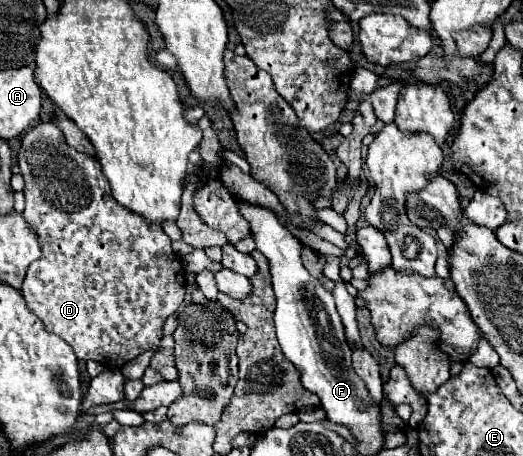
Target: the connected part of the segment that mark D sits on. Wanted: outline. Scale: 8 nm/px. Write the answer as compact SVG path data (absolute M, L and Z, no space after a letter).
M48 115L48 119L40 121L36 127L28 129L26 135L20 139L20 149L18 149L18 167L20 173L24 177L24 197L26 197L26 209L24 209L24 219L30 225L30 229L36 233L38 237L38 245L42 249L42 259L34 261L28 267L24 285L22 285L22 295L26 299L26 307L42 321L44 329L48 329L50 333L62 337L76 353L78 359L84 361L98 361L106 367L122 367L124 363L136 359L140 353L144 351L156 351L160 349L160 339L162 339L162 327L164 321L170 313L174 313L178 309L178 305L184 299L184 269L182 269L182 261L180 257L172 251L172 241L170 237L162 231L160 225L146 225L146 221L142 221L142 217L138 217L136 213L130 213L130 209L122 209L122 205L118 205L118 201L114 201L112 193L110 193L110 183L106 181L100 161L88 155L78 153L74 147L70 147L64 139L64 133L56 127L54 123L54 115Z

